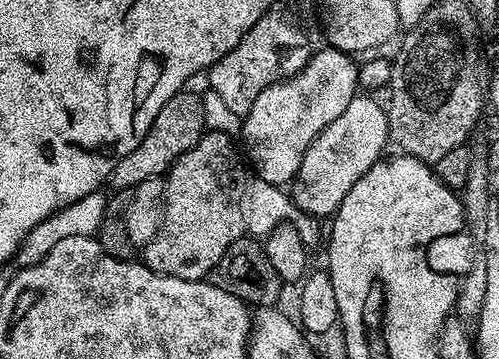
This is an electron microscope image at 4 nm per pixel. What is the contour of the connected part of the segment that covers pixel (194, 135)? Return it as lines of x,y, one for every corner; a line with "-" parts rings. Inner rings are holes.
190,91
173,95
173,99
169,99
169,103
161,107
161,111
157,111
157,119
153,119
153,127
149,127
145,139
141,139
141,143
137,143
137,147
129,151
129,155
125,155
115,164
109,178
110,188
131,191
143,181
166,174
178,157
185,155
189,147
193,147
203,138
204,132
202,100
198,96
194,97

